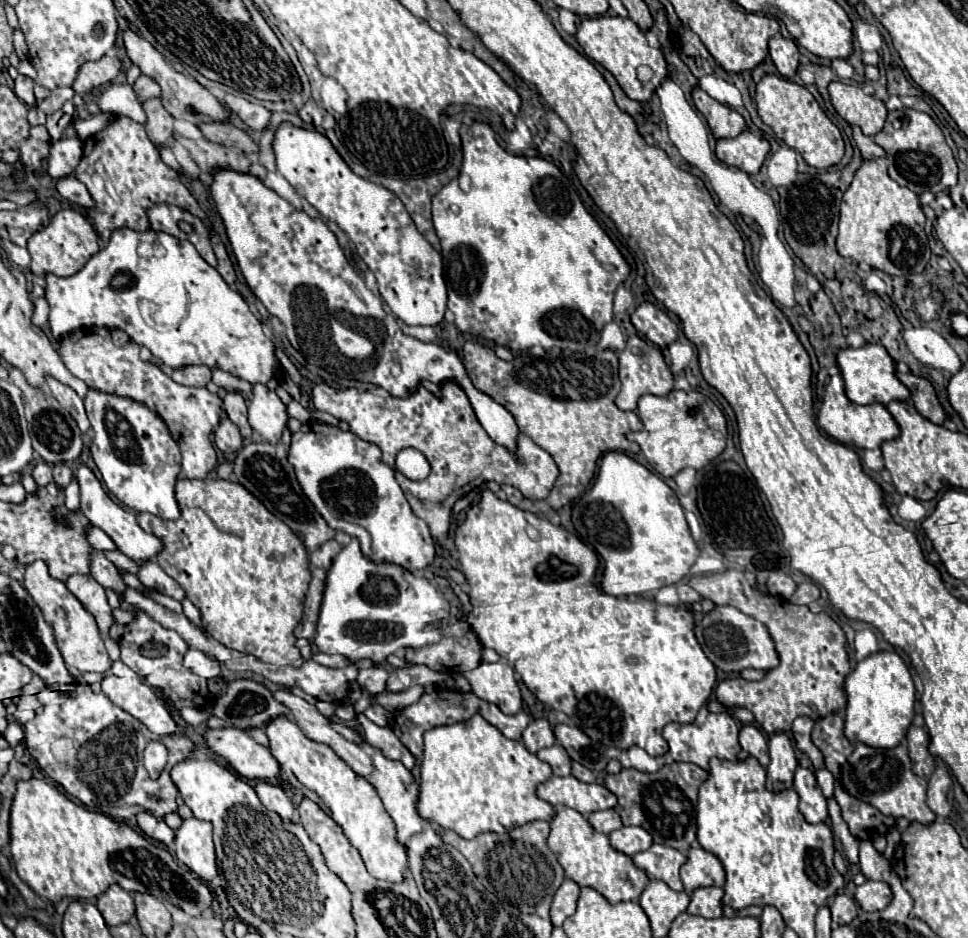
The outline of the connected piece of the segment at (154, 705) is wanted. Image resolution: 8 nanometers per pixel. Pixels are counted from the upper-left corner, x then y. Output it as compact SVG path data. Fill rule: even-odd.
M105 675L105 679L101 681L101 689L115 705L137 717L151 733L169 735L177 731L177 725L163 701L139 677Z

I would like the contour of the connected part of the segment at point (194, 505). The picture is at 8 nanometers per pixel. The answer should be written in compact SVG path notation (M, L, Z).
M205 477L205 479L179 479L175 485L175 495L181 507L181 517L177 521L167 521L161 517L145 517L145 513L141 513L137 517L139 525L147 531L157 535L163 541L163 551L157 555L157 563L163 567L163 571L173 577L187 593L187 597L195 603L195 607L199 607L201 615L203 615L203 627L205 631L209 631L213 635L213 639L217 639L219 643L225 643L225 647L235 649L235 651L243 651L249 653L257 659L261 659L263 663L275 663L275 665L293 665L297 659L301 659L299 649L295 647L295 635L293 629L297 627L297 623L301 621L303 615L303 599L311 581L311 571L309 571L309 553L305 551L305 543L301 543L301 539L285 525L281 523L253 493L245 491L245 487L241 487L241 483L237 481L229 481L229 479L219 479L219 477Z

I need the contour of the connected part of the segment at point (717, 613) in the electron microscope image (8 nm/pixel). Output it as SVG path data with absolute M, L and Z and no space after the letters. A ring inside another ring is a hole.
M715 605L715 609L705 613L703 619L695 623L695 637L711 663L725 673L739 673L749 667L769 671L779 665L779 655L767 627L731 605Z

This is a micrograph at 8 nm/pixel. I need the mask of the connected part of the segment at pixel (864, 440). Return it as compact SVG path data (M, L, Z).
M841 375L831 377L831 383L827 385L823 403L819 407L817 421L825 429L825 433L831 435L835 441L839 441L843 445L849 445L849 447L857 447L857 449L879 449L883 441L897 439L899 433L901 433L893 415L889 415L885 405L881 405L881 403L873 403L873 405L853 403L845 395L845 383L843 383Z

